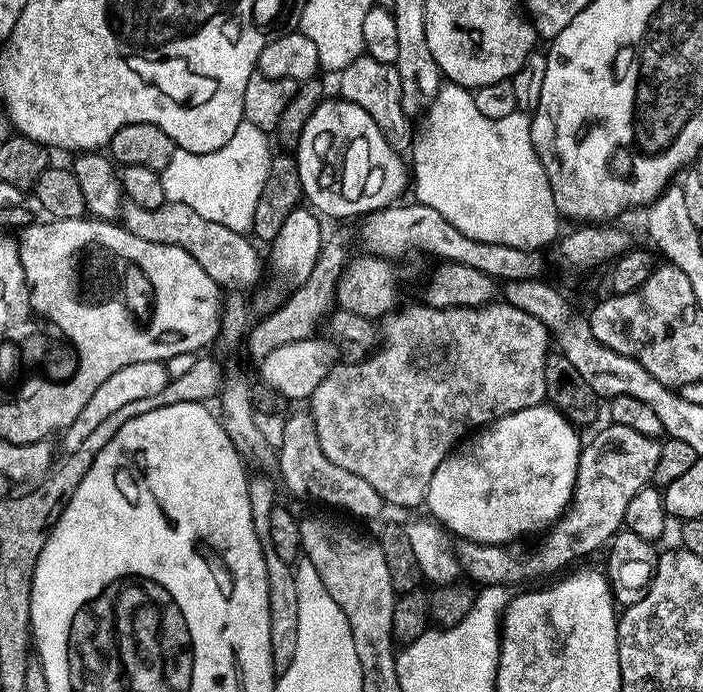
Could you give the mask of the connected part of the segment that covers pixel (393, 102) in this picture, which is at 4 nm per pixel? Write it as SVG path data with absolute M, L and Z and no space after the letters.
M362 54L338 73L338 80L339 95L354 106L362 106L362 110L366 110L366 114L374 118L374 123L378 125L378 130L382 130L390 146L401 154L407 153L414 143L413 121L406 110L402 110L402 78L398 78L395 64L378 62L378 58Z

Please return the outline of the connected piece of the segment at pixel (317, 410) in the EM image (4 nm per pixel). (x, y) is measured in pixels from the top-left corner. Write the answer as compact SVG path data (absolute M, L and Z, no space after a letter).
M423 302L397 307L382 320L382 343L368 359L357 364L337 363L329 370L326 378L314 390L310 398L310 411L314 418L318 442L322 446L322 454L334 462L334 466L342 466L342 470L350 470L350 474L358 474L358 478L366 478L374 490L384 500L385 505L397 504L400 508L416 508L428 499L430 478L434 478L434 470L473 430L479 430L494 420L514 414L518 410L526 410L530 406L538 406L546 400L546 358L550 351L550 333L548 327L534 314L526 314L526 310L518 310L507 302L493 302L475 308L436 309Z

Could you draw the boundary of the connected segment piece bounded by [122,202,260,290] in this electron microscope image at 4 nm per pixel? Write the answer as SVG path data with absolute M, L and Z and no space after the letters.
M128 202L122 208L122 223L130 230L130 234L138 234L138 238L146 238L146 242L169 244L186 250L186 254L190 254L190 258L194 258L194 262L198 262L198 266L202 266L202 270L206 270L206 274L210 274L210 278L214 278L214 282L225 289L248 288L260 280L257 245L245 234L235 233L226 226L202 218L202 214L190 206L165 202L158 206L158 210L146 210Z

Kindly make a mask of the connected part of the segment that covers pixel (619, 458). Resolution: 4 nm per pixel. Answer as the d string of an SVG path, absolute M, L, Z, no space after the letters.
M609 423L607 427L581 447L572 502L529 552L519 552L516 546L479 544L463 538L455 541L460 571L473 585L524 586L527 580L563 573L571 560L580 560L600 547L603 549L624 528L630 498L634 498L638 490L649 487L654 466L658 466L661 441L654 436L638 434L638 430L630 430L630 426Z

